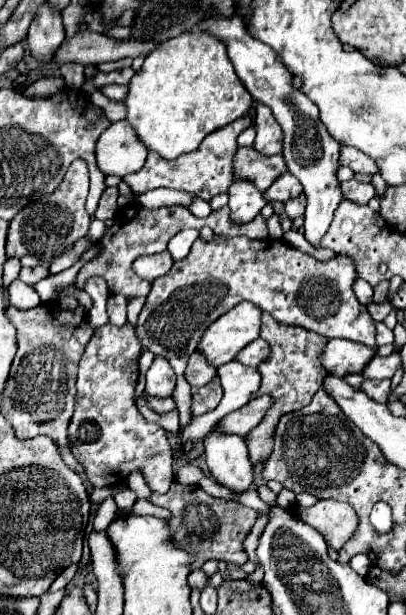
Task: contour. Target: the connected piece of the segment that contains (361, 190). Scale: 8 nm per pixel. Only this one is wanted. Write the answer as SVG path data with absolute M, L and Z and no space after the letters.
M356 179L340 183L342 195L352 203L368 203L374 197L374 187L370 183L358 183Z

